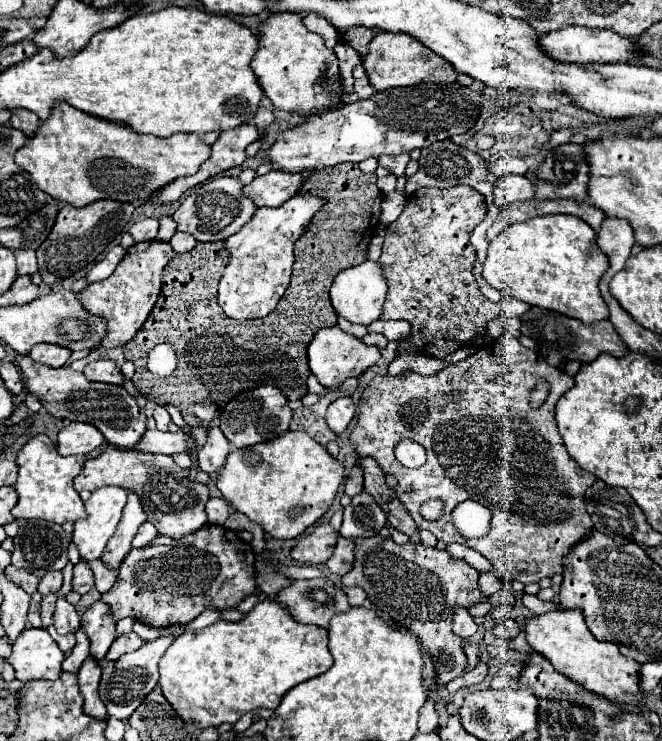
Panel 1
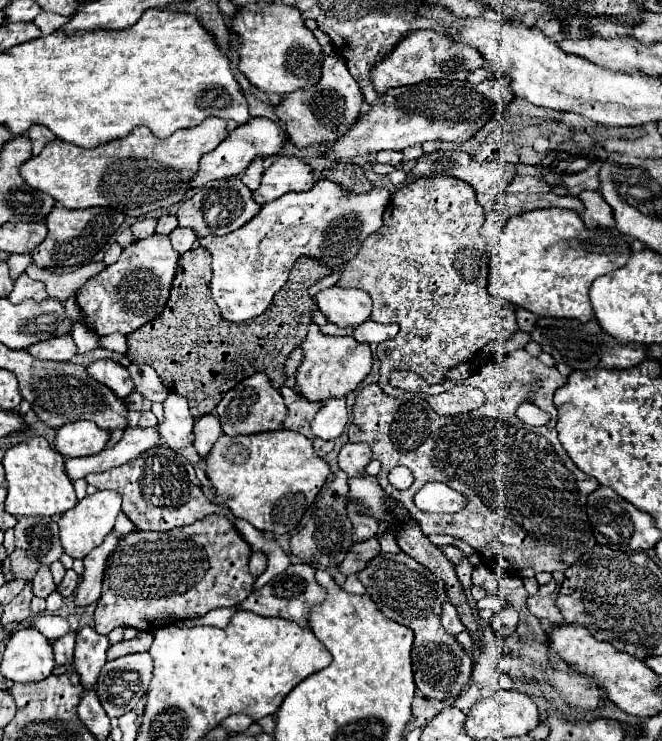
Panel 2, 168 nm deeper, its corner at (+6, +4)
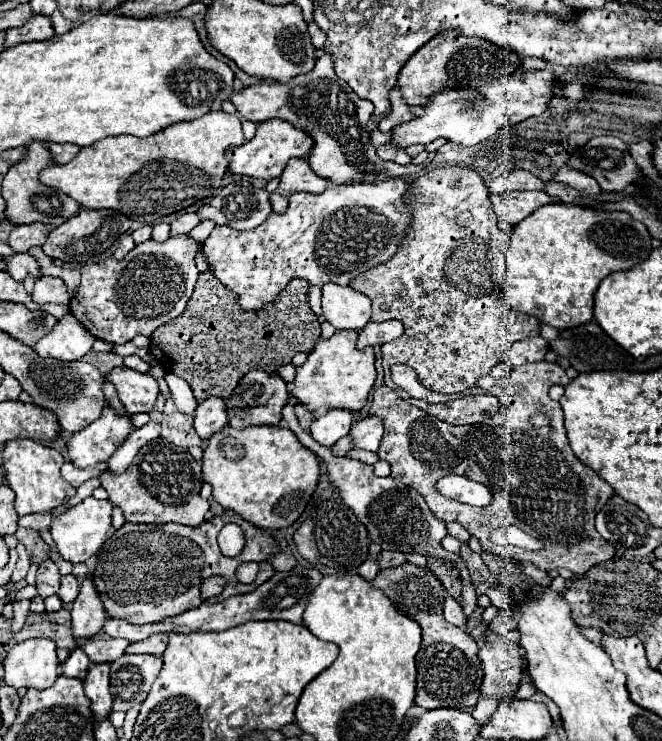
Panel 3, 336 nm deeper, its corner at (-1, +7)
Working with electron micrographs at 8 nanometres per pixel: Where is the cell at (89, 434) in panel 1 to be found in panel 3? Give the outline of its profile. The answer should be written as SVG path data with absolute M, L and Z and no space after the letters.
M106 404L98 420L94 420L68 440L66 446L72 464L78 468L86 468L98 462L106 462L132 430L134 428L130 424L130 418L118 416Z

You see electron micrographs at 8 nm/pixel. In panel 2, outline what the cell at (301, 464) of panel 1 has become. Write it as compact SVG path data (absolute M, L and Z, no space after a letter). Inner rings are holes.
M287 429L237 437L221 435L205 463L207 479L221 503L225 503L235 517L273 535L283 535L297 527L329 475L329 465L317 455L313 443ZM301 495L305 501L301 501Z

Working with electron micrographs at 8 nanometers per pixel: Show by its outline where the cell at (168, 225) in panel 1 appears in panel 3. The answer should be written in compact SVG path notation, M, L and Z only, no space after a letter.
M188 212L178 214L178 218L170 224L170 234L172 234L172 236L188 234L188 230L190 230L190 228L194 228L198 222L200 222L200 220L198 220L198 216L196 216L196 214L188 214Z

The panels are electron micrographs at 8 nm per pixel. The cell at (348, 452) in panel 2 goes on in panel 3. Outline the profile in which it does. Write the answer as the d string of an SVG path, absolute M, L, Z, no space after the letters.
M366 416L360 422L354 422L350 436L354 442L354 448L362 448L362 450L370 450L376 452L382 440L382 422L376 416Z

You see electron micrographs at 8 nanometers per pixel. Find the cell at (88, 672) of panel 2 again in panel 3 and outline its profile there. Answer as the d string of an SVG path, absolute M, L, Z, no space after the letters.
M90 664L84 678L84 692L92 702L92 712L96 718L106 718L112 708L112 696L108 692L108 670L110 664Z

